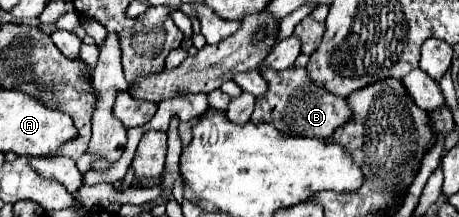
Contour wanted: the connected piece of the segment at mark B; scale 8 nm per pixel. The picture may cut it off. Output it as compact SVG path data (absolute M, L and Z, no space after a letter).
M288 68L288 70L260 70L260 74L266 78L268 82L268 92L264 96L260 96L256 100L256 110L252 114L254 120L274 120L272 124L282 130L282 134L294 134L294 136L302 136L302 138L328 138L338 126L346 124L350 120L350 108L348 108L348 102L340 96L334 96L330 94L328 90L316 86L308 74L306 74L306 68Z

